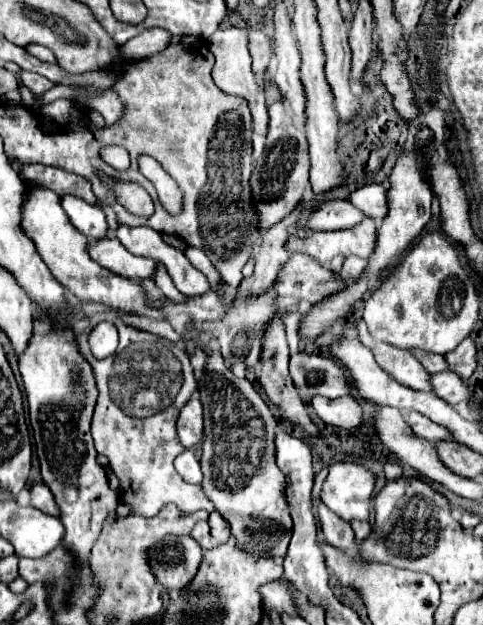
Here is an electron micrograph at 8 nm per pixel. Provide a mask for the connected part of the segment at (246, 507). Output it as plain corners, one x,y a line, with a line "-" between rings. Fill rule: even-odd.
214,347
206,349
206,369
200,377
200,401
204,407
204,443
202,443
202,489
206,497
214,503
216,511
228,521
230,533
236,539
238,549
246,553
272,555
276,549
276,557
284,557
290,535
292,535
292,517
286,505
284,495
284,475
274,463
274,433
276,433
276,417
262,399
262,395
252,387
248,379
236,377
230,367
226,367
220,351

